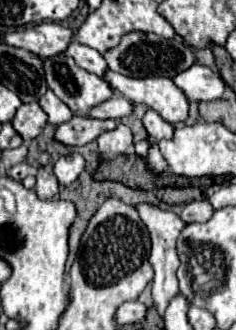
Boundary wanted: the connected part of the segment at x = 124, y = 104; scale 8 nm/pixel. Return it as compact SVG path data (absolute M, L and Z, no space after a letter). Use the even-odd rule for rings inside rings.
M111 96L107 102L101 102L99 106L93 106L87 112L87 118L97 118L97 120L113 118L113 120L119 120L123 116L129 116L131 110L133 110L133 104L127 98L123 98L123 96Z

